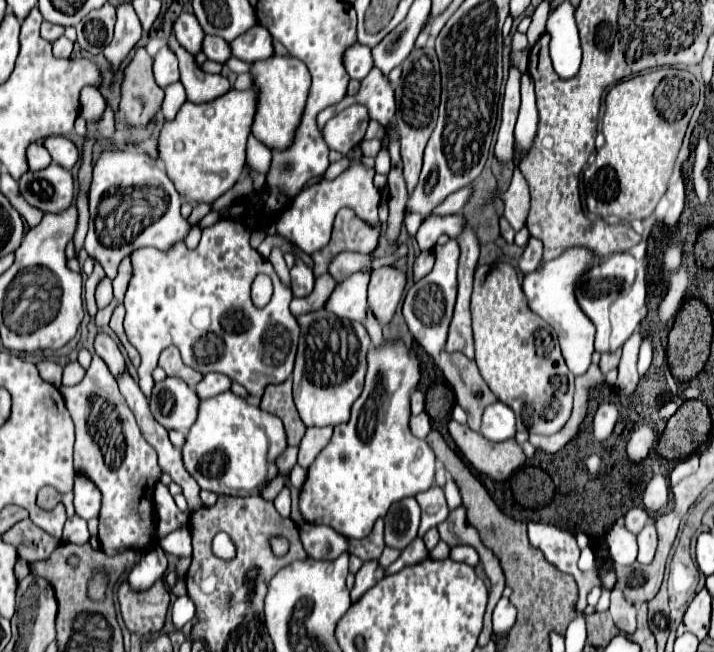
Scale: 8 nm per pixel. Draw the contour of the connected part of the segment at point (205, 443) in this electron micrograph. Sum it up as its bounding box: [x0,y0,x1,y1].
[182,391,286,497]

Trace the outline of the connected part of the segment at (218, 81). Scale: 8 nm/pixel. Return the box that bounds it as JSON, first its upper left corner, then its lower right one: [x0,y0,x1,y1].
[170,37,230,103]

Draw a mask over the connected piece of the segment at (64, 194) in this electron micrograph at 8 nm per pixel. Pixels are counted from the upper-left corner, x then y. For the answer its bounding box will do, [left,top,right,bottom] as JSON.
[18,163,74,213]

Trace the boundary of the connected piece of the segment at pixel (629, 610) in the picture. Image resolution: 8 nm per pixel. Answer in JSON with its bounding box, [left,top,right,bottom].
[610,589,638,635]

